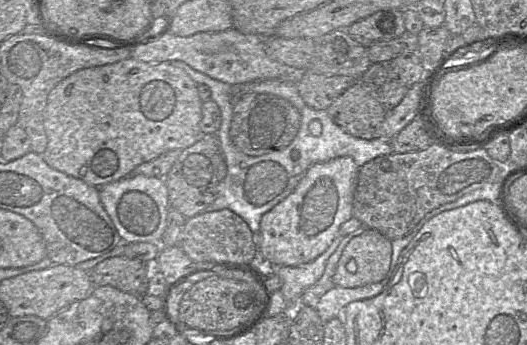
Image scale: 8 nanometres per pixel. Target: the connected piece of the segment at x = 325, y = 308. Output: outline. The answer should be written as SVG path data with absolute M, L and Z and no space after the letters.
M389 276L380 282L356 288L335 286L314 303L314 308L324 324L333 318L340 317L350 302L373 298L380 294L388 281Z

